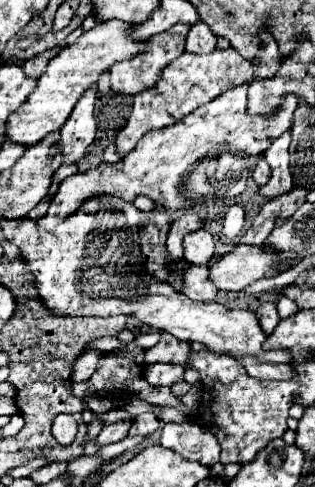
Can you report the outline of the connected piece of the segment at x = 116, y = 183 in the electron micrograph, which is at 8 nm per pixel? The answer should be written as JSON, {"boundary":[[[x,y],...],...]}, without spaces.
{"boundary":[[[238,86],[234,90],[226,90],[222,98],[216,98],[214,102],[208,102],[206,106],[200,106],[194,110],[194,114],[188,114],[174,126],[162,128],[158,132],[146,132],[138,146],[116,164],[102,164],[96,170],[90,170],[86,174],[74,174],[66,178],[58,190],[58,194],[52,198],[48,214],[40,218],[40,228],[52,230],[56,226],[56,218],[64,220],[70,214],[78,212],[80,206],[94,196],[110,194],[118,196],[126,202],[134,202],[138,196],[150,198],[156,206],[162,206],[166,210],[182,210],[192,207],[192,201],[186,201],[182,194],[182,178],[190,170],[196,168],[198,162],[202,162],[210,150],[238,150],[256,160],[262,156],[268,146],[280,138],[284,132],[292,126],[292,116],[298,106],[298,98],[294,94],[288,94],[282,98],[282,106],[276,110],[274,116],[250,116],[246,114],[246,90],[248,86]]]}

